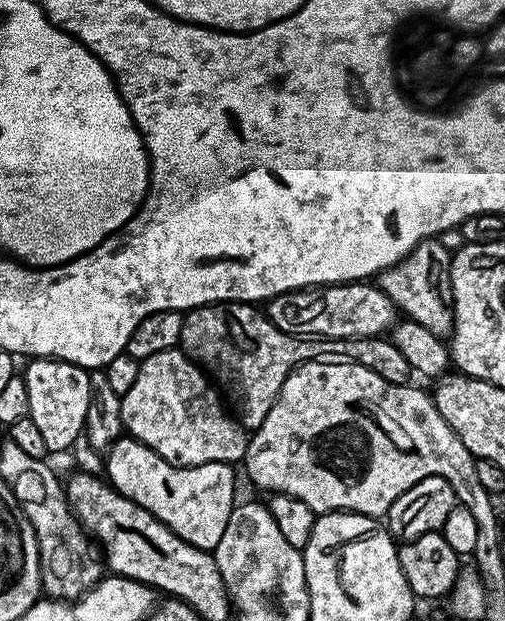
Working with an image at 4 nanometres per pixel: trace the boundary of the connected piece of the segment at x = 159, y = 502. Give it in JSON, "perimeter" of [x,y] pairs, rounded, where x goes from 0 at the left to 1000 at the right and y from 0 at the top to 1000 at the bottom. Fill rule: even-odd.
{"perimeter":[[[240,700],[210,731],[214,741],[212,778],[240,799],[273,808],[305,834],[313,834],[331,850],[345,853],[352,866],[376,873],[386,882],[426,886],[440,873],[448,841],[469,810],[467,758],[457,747],[416,744],[382,754],[360,754],[354,747],[329,744],[297,718]]]}

